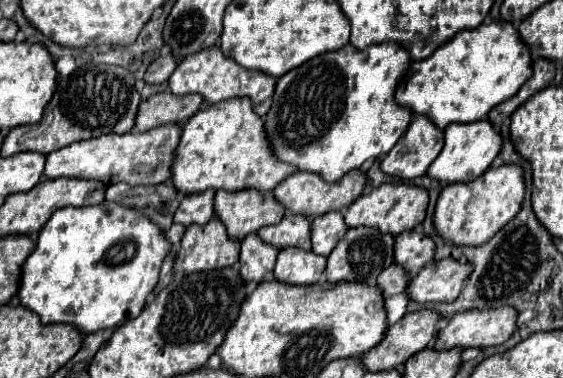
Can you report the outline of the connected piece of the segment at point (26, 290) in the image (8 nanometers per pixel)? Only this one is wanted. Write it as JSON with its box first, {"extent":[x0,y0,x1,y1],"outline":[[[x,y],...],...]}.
{"extent":[18,203,170,335],"outline":[[[100,203],[94,207],[62,207],[58,209],[44,229],[38,233],[36,249],[22,265],[18,301],[22,307],[38,313],[42,325],[68,323],[82,335],[98,333],[108,327],[118,327],[140,315],[146,297],[152,293],[160,265],[170,251],[170,243],[152,221],[132,209],[116,203]]]}

